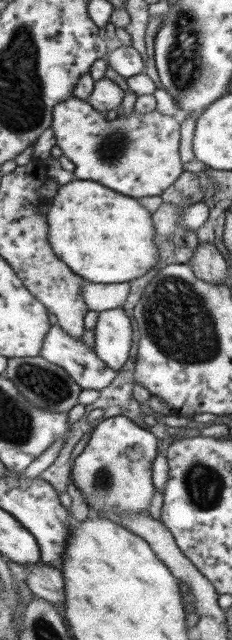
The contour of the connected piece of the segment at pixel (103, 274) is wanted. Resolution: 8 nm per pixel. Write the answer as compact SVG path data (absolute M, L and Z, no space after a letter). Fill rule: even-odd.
M74 179L59 186L46 212L48 241L74 274L96 284L130 282L158 262L152 214L135 198L92 180Z

